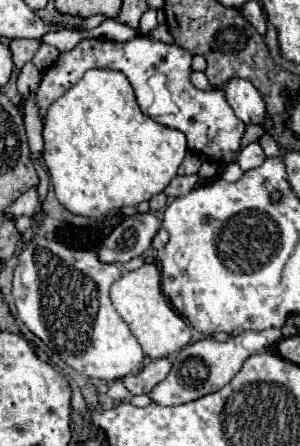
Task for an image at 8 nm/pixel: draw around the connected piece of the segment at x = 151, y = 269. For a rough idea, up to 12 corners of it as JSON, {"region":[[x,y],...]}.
{"region":[[154,263],[124,273],[110,299],[150,359],[190,343]]}

